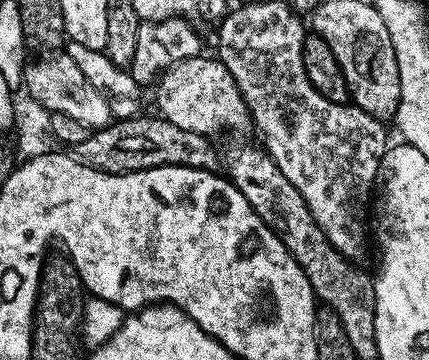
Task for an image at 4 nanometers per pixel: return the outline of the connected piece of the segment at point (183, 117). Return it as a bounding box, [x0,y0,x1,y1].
[153,54,251,138]

